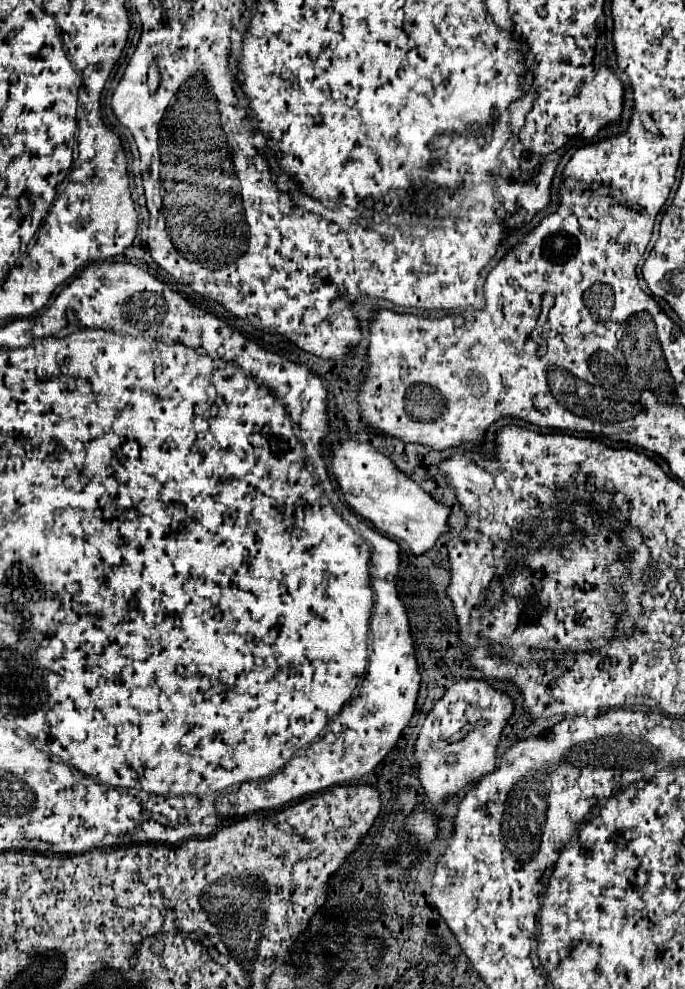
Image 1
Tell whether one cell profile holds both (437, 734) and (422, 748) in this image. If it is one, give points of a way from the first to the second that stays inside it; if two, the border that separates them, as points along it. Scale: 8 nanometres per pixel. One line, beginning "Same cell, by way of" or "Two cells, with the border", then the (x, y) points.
Same cell, by way of (424, 735)

